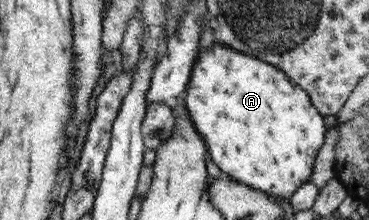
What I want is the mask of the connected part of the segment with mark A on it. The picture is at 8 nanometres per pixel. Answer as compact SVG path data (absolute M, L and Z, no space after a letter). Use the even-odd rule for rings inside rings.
M213 43L208 50L198 49L198 54L196 54L194 64L192 64L190 77L182 98L184 100L185 110L189 115L194 129L200 134L202 141L205 143L209 161L214 164L223 175L230 177L230 179L242 185L255 188L256 191L271 195L277 200L287 200L300 185L309 181L310 175L312 174L312 163L323 144L323 137L325 136L326 128L322 120L323 115L320 115L318 110L312 107L308 95L302 91L301 87L292 83L286 75L283 75L276 67L255 59L252 56L246 56L240 53L240 51L234 51L221 44Z

